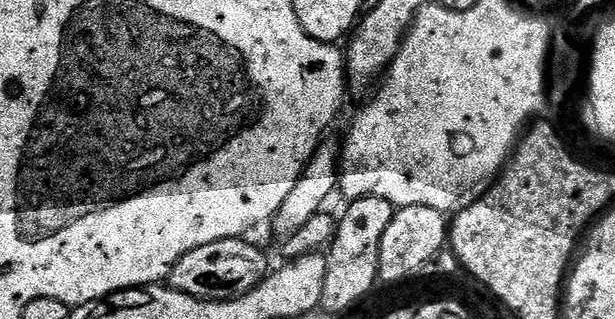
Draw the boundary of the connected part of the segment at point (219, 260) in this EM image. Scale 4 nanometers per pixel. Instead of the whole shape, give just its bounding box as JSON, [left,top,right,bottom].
[166,237,269,301]

